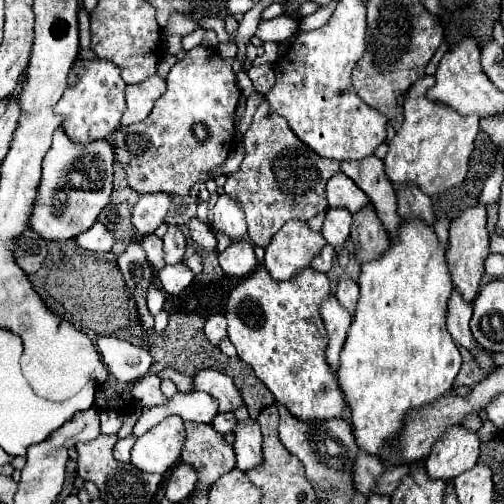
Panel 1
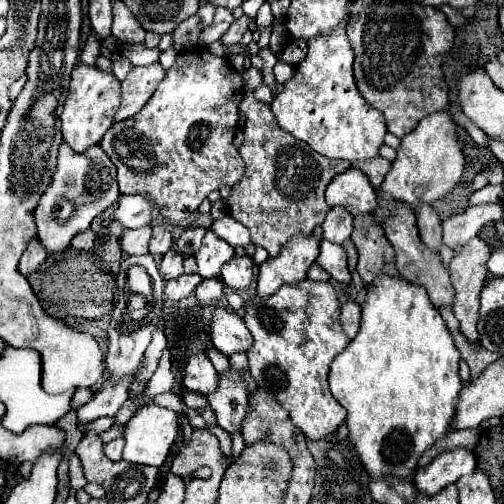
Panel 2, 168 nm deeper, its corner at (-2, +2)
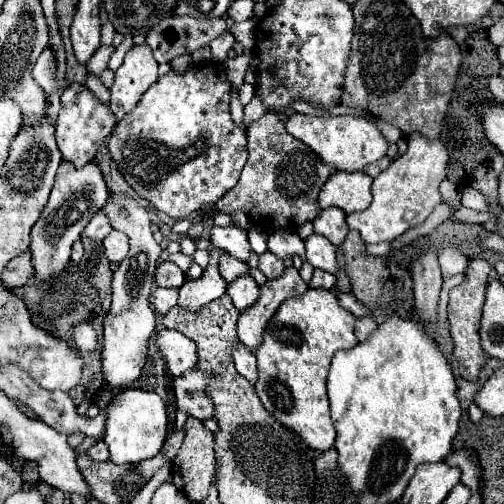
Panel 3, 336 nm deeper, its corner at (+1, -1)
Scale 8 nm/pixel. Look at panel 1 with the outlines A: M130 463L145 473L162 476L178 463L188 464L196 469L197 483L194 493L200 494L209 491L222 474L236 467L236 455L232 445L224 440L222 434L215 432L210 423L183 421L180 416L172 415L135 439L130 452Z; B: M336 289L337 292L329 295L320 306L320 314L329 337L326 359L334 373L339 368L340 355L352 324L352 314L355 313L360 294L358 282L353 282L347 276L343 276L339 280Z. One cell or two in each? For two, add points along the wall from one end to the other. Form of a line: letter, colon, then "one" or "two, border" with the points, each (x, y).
A: two, border (184, 421), (185, 439), (180, 450), (180, 462)
B: two, border (333, 294), (342, 305), (351, 315)

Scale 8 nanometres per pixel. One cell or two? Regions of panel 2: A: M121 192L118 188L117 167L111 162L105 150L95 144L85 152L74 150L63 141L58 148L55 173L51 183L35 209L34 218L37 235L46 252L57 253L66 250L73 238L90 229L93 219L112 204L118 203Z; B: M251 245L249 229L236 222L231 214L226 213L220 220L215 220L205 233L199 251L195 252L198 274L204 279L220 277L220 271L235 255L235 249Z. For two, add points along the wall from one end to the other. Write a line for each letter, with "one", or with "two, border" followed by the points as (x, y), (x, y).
A: one
B: two, border (209, 229), (222, 239), (234, 249)

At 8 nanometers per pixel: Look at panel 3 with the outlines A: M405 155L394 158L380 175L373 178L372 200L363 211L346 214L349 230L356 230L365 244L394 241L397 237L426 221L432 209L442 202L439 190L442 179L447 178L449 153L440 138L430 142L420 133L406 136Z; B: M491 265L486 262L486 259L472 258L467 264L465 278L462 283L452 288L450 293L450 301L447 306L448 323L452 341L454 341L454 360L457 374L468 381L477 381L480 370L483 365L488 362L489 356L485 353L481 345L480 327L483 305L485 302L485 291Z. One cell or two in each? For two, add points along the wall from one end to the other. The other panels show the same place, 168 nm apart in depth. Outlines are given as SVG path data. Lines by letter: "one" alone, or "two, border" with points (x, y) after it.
A: one
B: one

